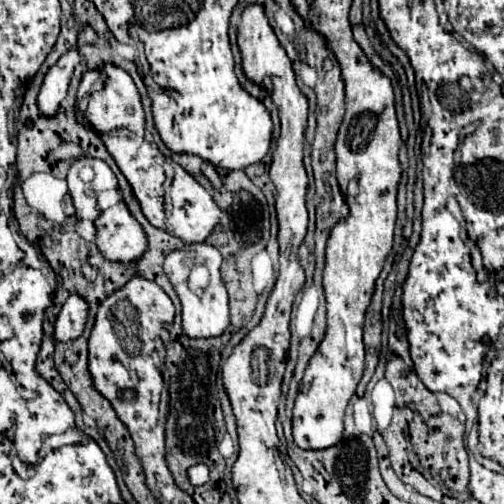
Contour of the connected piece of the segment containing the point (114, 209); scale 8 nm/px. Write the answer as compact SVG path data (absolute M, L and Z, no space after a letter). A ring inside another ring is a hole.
M115 204L95 220L97 248L106 259L128 263L147 250L147 236L127 206Z

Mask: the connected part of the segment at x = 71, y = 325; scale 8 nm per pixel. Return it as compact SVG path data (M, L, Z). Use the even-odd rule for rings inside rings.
M71 296L63 304L63 308L55 320L53 338L61 340L61 342L73 340L83 332L85 322L87 322L87 302L79 296Z

